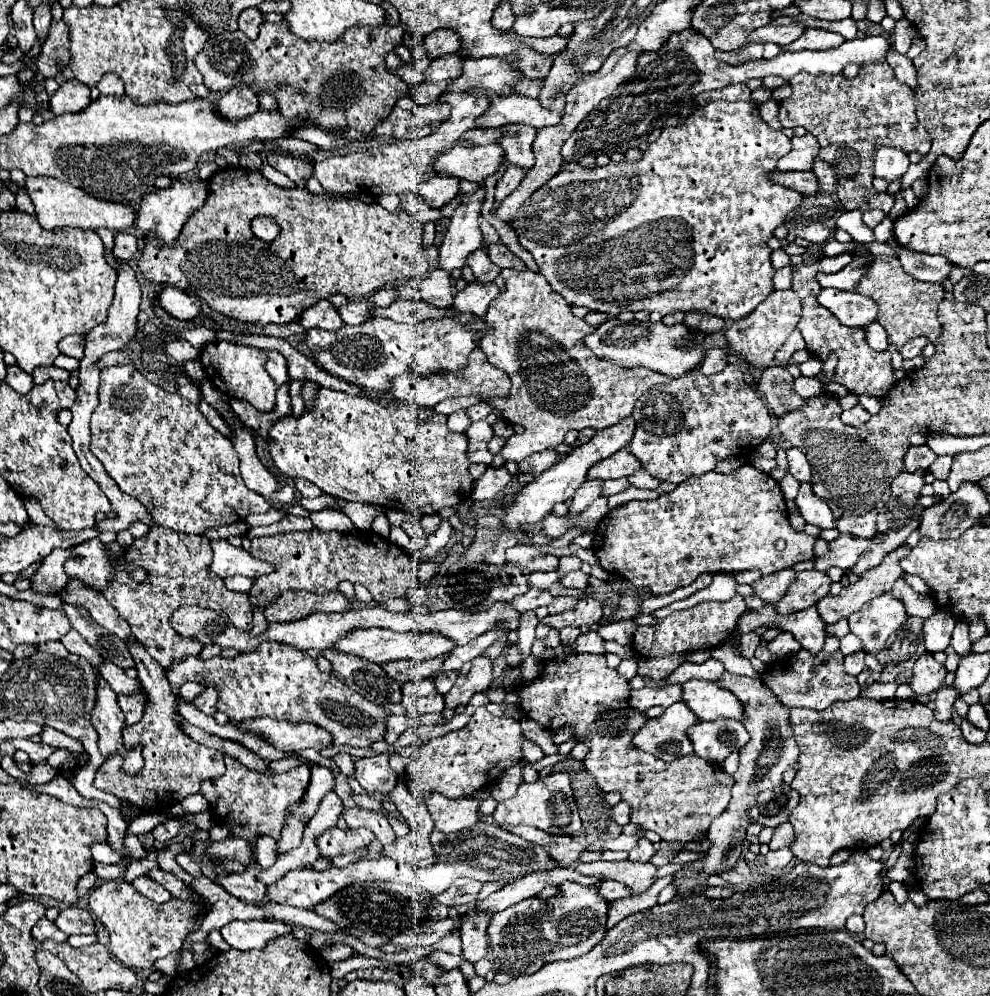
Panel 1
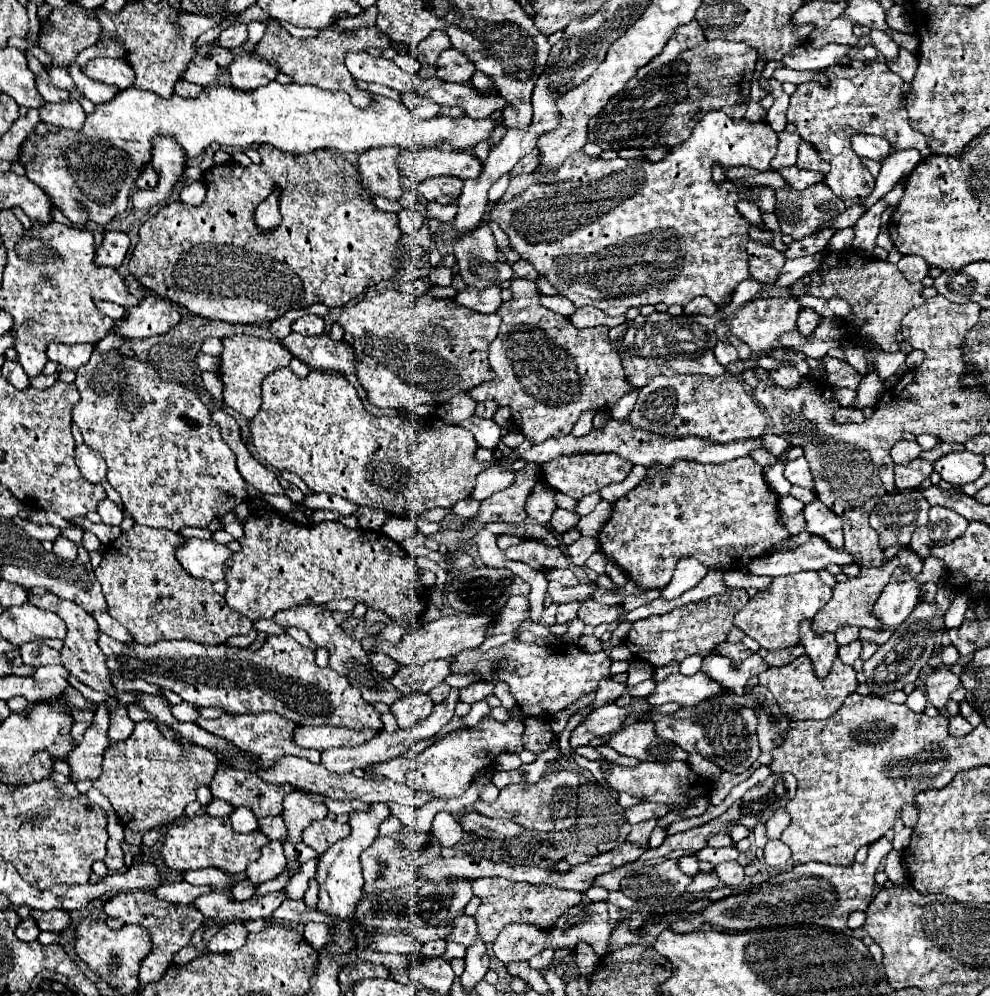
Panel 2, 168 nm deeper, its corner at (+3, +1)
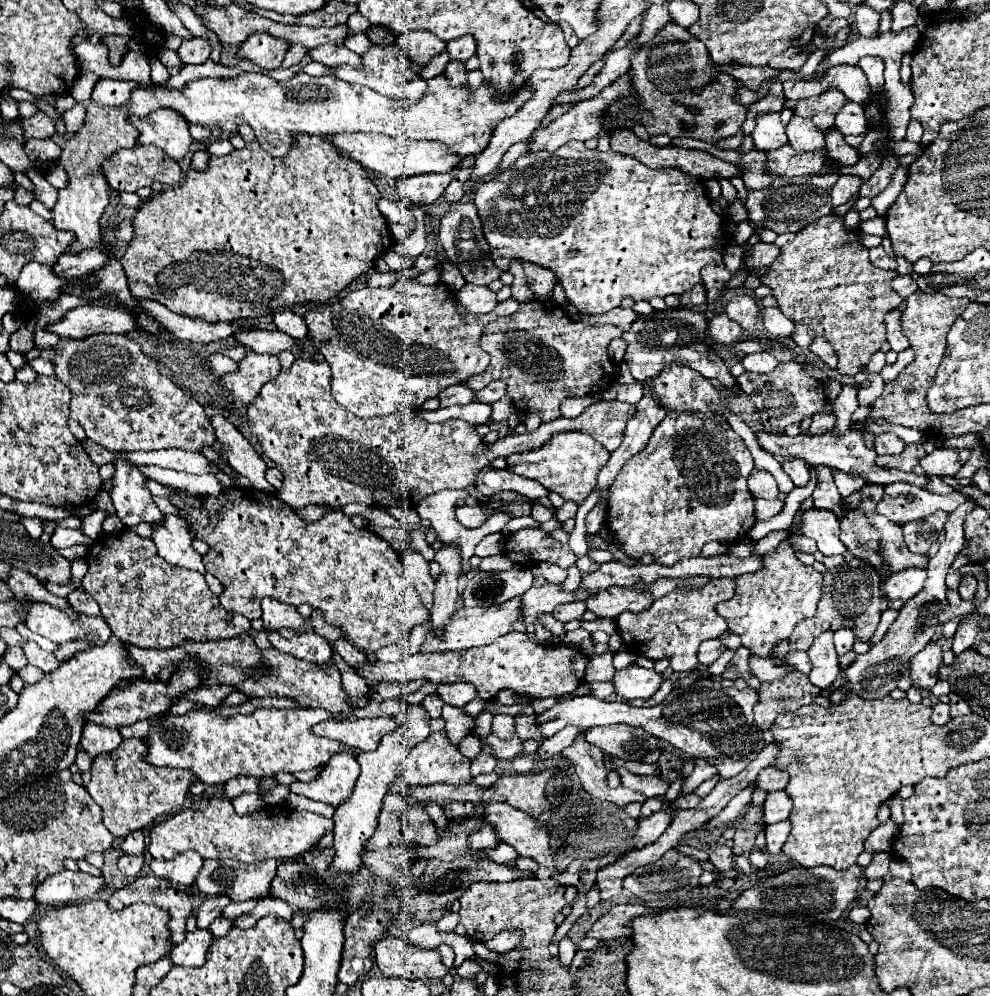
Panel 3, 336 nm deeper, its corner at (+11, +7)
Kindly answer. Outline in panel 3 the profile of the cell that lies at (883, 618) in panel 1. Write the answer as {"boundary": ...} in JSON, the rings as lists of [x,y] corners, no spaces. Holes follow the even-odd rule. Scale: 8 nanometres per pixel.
{"boundary":[[[904,569],[892,573],[884,581],[884,591],[888,593],[888,599],[908,601],[924,587],[924,581],[926,581],[926,569]]]}

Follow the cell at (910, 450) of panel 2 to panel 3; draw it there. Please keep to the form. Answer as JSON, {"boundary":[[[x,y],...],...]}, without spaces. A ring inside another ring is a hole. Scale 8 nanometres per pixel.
{"boundary":[[[882,433],[874,439],[874,449],[878,455],[900,455],[904,441],[894,433]]]}

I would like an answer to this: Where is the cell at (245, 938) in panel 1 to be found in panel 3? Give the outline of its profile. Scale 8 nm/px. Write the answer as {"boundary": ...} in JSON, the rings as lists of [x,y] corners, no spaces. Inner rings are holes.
{"boundary":[[[208,929],[190,931],[186,933],[186,939],[172,949],[170,959],[174,965],[180,967],[202,967],[210,943],[212,943],[212,935]]]}

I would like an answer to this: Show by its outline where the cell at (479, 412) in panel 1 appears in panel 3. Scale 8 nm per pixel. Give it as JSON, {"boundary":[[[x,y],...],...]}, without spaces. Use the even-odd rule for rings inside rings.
{"boundary":[[[492,381],[492,383],[488,383],[484,389],[480,389],[480,391],[476,391],[476,399],[478,401],[484,401],[484,403],[488,403],[488,405],[492,405],[492,403],[496,403],[500,397],[504,397],[506,395],[506,385],[504,385],[504,381]]]}

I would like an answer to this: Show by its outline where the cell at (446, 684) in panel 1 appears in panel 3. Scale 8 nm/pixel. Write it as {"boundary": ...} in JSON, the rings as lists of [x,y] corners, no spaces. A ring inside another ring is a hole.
{"boundary":[[[434,693],[434,695],[428,695],[424,701],[422,701],[422,707],[428,711],[428,715],[432,719],[438,719],[442,715],[442,707],[444,707],[444,701]]]}

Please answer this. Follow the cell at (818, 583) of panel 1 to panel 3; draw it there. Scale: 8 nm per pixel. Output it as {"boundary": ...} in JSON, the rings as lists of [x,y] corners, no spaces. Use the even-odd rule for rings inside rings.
{"boundary":[[[782,541],[772,553],[764,555],[760,571],[740,575],[734,581],[734,597],[716,605],[716,611],[726,619],[728,629],[742,639],[742,647],[750,649],[756,657],[770,657],[772,647],[788,639],[798,621],[814,617],[822,595],[822,575],[814,567],[800,563],[788,541]]]}

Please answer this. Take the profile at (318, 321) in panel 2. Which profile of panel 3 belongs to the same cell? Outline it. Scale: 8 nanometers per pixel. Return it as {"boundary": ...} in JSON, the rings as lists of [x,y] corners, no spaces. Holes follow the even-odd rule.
{"boundary":[[[280,311],[274,315],[274,325],[278,331],[294,337],[294,339],[304,339],[308,329],[304,325],[304,319],[292,311]]]}

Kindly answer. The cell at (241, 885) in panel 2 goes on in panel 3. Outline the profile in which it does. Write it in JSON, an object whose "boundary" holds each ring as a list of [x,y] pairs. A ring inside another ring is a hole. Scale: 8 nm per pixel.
{"boundary":[[[210,897],[204,899],[202,905],[196,911],[196,927],[198,929],[206,929],[216,917],[220,917],[220,911],[224,909],[224,905],[228,905],[230,901],[224,897]]]}

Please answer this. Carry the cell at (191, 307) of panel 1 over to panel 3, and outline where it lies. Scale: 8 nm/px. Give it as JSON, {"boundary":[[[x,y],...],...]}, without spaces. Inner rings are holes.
{"boundary":[[[80,305],[64,313],[58,323],[50,323],[44,329],[58,337],[84,339],[96,333],[128,333],[136,329],[136,323],[126,309],[112,309],[112,305]]]}

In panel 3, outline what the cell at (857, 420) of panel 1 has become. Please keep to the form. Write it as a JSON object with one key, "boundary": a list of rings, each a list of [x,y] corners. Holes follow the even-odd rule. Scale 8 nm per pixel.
{"boundary":[[[816,413],[816,415],[812,417],[812,423],[810,423],[806,435],[822,435],[822,433],[826,433],[828,429],[832,429],[832,425],[834,425],[834,415]]]}

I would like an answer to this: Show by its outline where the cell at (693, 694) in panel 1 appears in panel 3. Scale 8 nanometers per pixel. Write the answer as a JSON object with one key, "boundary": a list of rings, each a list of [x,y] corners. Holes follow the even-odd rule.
{"boundary":[[[628,665],[614,673],[612,683],[624,699],[650,699],[658,691],[658,673],[638,665]]]}

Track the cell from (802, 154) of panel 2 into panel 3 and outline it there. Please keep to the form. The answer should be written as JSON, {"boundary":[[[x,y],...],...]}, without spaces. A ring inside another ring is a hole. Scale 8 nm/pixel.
{"boundary":[[[794,115],[790,119],[790,123],[786,125],[786,135],[788,135],[788,143],[796,151],[814,151],[824,147],[824,133],[816,129],[812,121],[800,115]]]}

